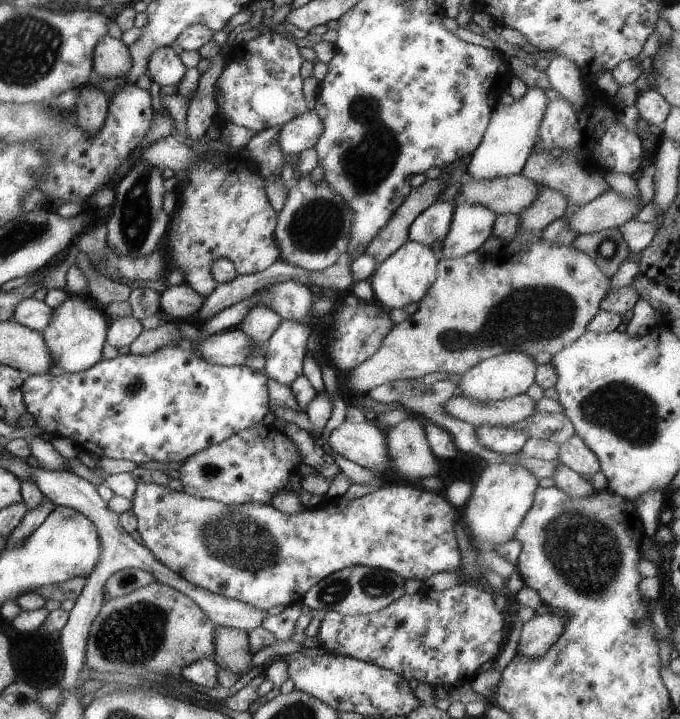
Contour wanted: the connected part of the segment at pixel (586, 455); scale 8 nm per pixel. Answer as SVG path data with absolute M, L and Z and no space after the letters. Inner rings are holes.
M571 435L559 445L558 460L568 469L590 478L600 470L598 458L577 435Z

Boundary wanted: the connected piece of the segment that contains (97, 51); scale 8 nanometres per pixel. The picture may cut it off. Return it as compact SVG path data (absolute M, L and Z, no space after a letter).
M106 34L94 46L92 65L92 70L103 78L123 76L132 65L128 46Z

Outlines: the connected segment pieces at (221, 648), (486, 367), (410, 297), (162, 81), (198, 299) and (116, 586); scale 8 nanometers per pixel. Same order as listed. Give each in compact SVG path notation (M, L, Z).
M217 625L214 629L213 662L217 668L242 675L250 669L251 657L248 633L235 627Z
M504 352L477 363L460 376L453 395L463 395L476 401L498 401L525 393L534 382L536 364L520 352Z
M407 239L372 271L372 275L367 280L372 290L372 300L387 310L418 302L435 280L437 263L438 260L431 247Z
M169 45L153 49L148 56L146 66L149 76L159 87L177 84L186 69L183 67L179 55Z
M187 283L169 285L160 293L159 310L166 319L188 322L202 305L203 297Z
M123 567L109 575L104 584L104 595L105 598L120 597L153 581L153 575L146 570Z

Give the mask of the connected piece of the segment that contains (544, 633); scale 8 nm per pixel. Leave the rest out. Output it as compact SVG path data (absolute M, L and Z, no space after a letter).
M545 612L533 615L520 628L517 653L529 657L538 657L557 640L564 629L565 618Z

